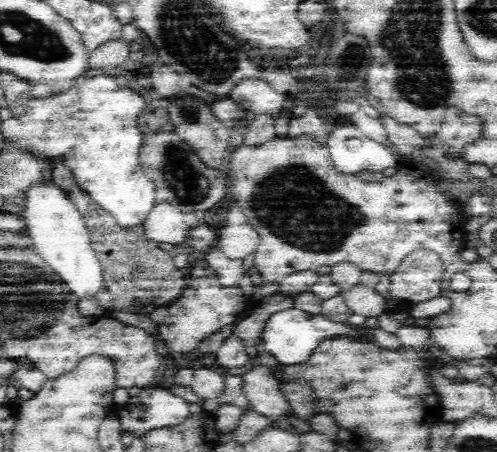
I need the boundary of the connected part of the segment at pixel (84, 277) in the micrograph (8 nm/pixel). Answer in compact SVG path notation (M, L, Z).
M36 182L26 192L26 210L24 218L28 224L28 236L36 254L62 278L62 282L72 290L78 300L96 298L104 284L104 272L100 260L92 250L92 240L88 228L80 216L80 210L68 198L68 192L56 188L58 182Z

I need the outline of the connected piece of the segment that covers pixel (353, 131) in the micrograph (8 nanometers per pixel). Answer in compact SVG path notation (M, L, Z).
M352 124L332 128L326 146L330 150L330 158L334 160L332 166L344 174L358 174L362 170L380 172L396 164L394 152L386 144L366 138Z

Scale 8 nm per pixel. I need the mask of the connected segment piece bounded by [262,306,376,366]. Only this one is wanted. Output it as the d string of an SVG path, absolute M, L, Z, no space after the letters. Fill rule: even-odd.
M296 306L294 308L290 308L290 310L282 310L282 312L276 312L276 314L272 314L270 318L268 318L268 322L266 322L266 328L264 328L264 332L262 332L262 338L264 338L264 348L278 360L278 364L286 364L286 366L296 366L296 364L304 364L304 362L308 362L310 360L310 356L312 356L312 352L320 346L320 342L322 340L326 340L326 338L334 338L334 336L350 336L352 340L372 340L372 344L376 344L374 342L374 338L366 332L366 330L358 330L360 326L352 326L352 324L336 324L336 322L332 322L332 320L328 320L326 316L322 316L322 314L306 314L304 310L298 310Z

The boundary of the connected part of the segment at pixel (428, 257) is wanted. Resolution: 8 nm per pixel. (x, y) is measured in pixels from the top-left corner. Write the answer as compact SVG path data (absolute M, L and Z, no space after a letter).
M418 248L410 252L390 278L390 296L396 298L398 310L406 310L416 302L426 302L442 296L440 284L444 282L444 264L432 250Z

